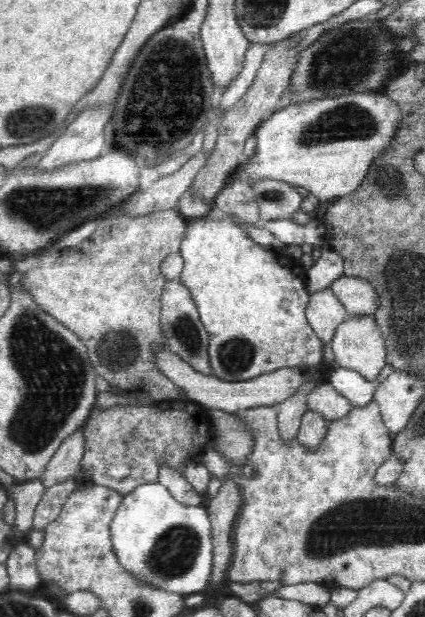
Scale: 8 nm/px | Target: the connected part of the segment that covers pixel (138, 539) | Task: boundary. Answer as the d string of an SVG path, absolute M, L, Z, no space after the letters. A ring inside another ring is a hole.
M155 484L139 485L128 495L124 495L123 505L111 522L113 549L117 551L118 561L127 571L139 575L151 586L173 593L199 593L205 590L211 580L213 569L212 526L204 506L188 507L175 498L166 486Z

